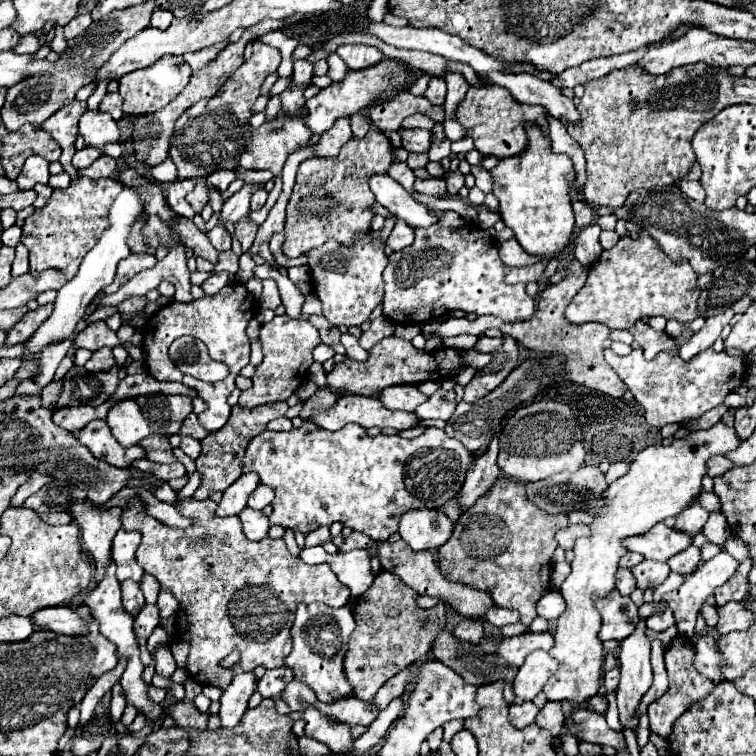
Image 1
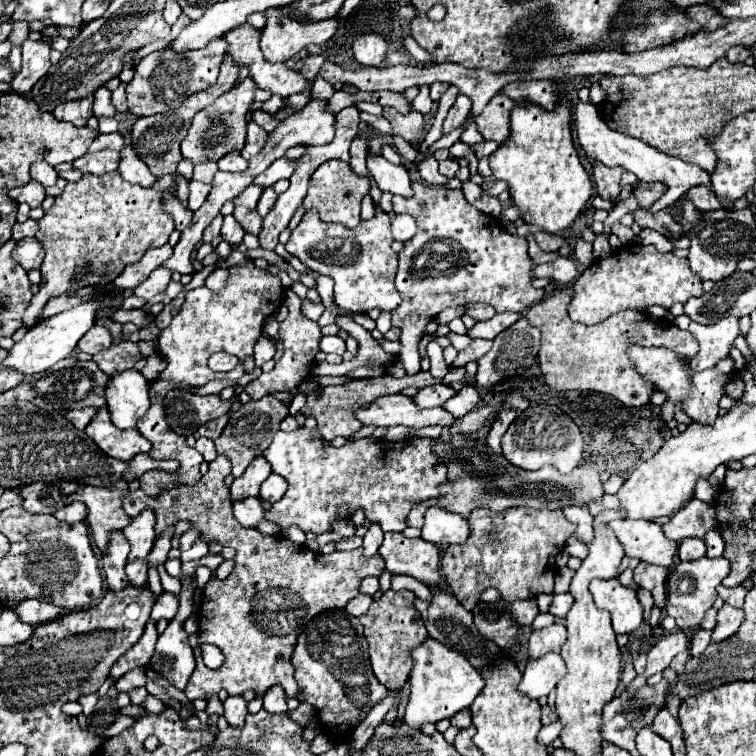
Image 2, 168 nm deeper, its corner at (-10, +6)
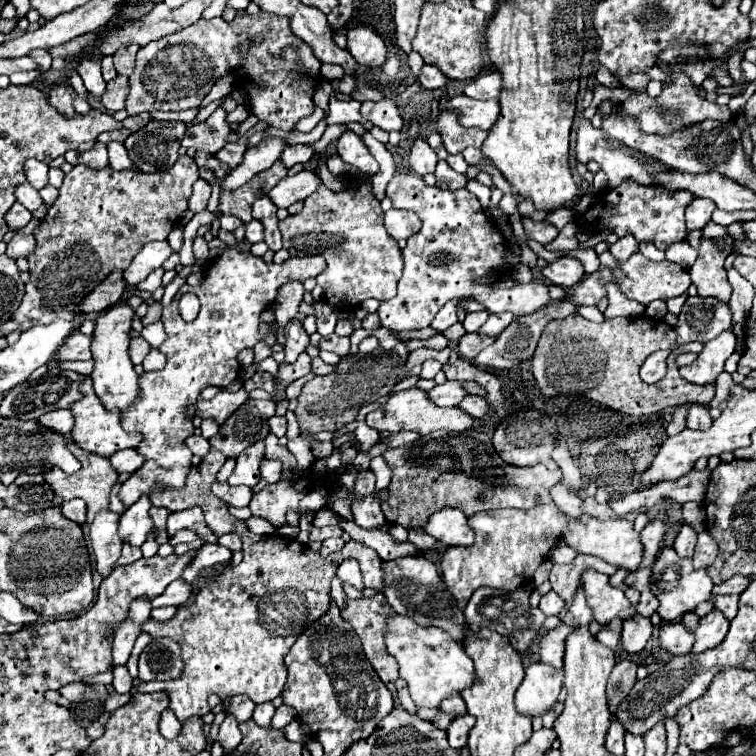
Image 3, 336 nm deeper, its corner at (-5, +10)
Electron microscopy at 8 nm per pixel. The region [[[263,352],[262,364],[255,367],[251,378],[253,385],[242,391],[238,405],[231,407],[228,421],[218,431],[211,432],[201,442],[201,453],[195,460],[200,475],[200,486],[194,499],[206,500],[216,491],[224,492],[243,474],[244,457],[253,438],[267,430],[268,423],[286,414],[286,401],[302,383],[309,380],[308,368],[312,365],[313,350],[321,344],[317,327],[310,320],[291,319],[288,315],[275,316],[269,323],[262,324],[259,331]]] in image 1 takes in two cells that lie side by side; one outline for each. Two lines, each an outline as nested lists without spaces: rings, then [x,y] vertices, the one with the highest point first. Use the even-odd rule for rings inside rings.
[[[288,315],[275,316],[269,323],[262,324],[259,331],[263,352],[262,364],[255,367],[251,378],[253,385],[242,391],[238,403],[241,407],[253,409],[259,405],[285,401],[302,383],[309,380],[308,368],[312,365],[313,350],[321,344],[317,327],[310,320],[291,319]]]
[[[286,401],[259,405],[253,409],[241,407],[240,404],[231,407],[231,414],[225,425],[202,439],[201,453],[195,460],[196,473],[199,473],[201,483],[193,495],[194,499],[206,500],[216,491],[224,492],[231,487],[243,474],[243,460],[250,441],[267,430],[268,423],[272,420],[283,417],[288,409]]]

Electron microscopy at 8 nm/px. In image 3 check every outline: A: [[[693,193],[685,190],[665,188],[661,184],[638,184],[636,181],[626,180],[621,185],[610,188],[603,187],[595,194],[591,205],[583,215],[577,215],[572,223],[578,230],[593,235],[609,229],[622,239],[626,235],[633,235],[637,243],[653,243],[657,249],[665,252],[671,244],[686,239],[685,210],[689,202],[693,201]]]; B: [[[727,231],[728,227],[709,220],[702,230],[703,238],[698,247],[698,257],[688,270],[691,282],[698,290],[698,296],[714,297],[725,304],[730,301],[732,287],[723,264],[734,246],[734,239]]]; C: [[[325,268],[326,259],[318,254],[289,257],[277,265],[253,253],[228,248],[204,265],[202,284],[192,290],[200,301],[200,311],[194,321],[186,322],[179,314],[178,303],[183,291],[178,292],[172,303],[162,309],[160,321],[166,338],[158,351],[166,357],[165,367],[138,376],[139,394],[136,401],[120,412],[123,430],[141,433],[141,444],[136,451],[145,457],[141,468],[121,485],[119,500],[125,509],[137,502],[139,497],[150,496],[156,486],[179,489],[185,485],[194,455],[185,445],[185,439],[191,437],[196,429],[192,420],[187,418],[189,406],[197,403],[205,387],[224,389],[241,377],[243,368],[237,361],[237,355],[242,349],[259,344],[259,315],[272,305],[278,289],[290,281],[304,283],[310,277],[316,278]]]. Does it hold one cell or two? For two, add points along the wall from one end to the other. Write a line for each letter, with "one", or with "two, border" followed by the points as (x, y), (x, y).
A: one
B: one
C: one

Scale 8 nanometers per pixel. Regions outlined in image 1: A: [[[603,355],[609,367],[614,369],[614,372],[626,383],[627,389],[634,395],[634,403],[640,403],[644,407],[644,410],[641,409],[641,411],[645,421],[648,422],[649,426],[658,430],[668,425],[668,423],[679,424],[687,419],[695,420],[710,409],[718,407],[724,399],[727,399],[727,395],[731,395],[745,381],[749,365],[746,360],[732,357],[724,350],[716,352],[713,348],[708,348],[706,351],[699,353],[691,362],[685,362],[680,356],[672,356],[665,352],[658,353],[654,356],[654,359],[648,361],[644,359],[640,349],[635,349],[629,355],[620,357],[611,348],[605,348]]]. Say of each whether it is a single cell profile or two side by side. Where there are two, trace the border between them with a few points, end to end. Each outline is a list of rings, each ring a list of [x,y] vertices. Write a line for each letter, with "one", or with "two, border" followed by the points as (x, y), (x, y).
A: one

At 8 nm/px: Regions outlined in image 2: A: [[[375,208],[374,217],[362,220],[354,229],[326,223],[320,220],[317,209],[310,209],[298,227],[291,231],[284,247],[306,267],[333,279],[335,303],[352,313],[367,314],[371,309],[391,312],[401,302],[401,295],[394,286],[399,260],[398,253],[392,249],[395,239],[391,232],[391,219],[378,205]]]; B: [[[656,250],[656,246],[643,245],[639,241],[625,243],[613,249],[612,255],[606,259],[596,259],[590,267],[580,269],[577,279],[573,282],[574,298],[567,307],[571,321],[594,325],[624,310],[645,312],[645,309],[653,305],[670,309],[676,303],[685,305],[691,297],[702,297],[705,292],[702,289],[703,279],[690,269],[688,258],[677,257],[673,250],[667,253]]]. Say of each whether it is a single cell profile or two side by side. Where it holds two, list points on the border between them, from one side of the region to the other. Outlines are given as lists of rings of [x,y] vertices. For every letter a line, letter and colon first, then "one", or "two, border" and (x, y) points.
A: one
B: one

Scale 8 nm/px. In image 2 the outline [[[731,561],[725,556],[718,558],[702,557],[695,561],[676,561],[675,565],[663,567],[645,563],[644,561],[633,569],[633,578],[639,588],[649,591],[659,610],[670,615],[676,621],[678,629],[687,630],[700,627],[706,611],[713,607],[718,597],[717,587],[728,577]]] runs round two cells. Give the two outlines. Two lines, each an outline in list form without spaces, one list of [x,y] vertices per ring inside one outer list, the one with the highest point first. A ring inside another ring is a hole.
[[[725,556],[718,558],[702,557],[695,561],[676,561],[672,566],[670,576],[666,580],[666,605],[664,613],[676,621],[678,629],[687,630],[700,627],[706,611],[713,607],[718,597],[717,587],[728,577],[731,561]]]
[[[641,561],[633,569],[634,581],[639,588],[649,591],[659,610],[664,610],[666,605],[666,580],[670,576],[671,568]]]

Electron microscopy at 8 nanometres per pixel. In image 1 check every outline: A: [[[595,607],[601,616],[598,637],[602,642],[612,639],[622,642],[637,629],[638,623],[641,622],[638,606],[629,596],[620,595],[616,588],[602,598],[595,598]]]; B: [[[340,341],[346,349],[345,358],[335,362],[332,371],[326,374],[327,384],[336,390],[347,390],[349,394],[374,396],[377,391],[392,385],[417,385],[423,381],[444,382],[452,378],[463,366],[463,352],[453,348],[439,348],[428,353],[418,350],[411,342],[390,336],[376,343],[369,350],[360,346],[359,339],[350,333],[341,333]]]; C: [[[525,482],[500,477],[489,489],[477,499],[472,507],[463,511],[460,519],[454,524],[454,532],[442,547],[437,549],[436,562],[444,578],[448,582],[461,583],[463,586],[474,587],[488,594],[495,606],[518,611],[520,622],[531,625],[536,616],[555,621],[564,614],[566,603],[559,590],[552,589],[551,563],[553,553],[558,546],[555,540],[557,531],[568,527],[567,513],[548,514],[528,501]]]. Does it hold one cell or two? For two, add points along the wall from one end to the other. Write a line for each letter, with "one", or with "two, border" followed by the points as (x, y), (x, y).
A: one
B: two, border (367, 350), (366, 357), (363, 360), (356, 360), (345, 356)
C: two, border (552, 589), (536, 604), (537, 615)

